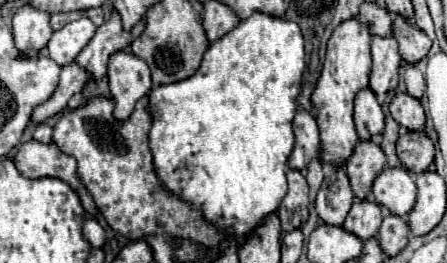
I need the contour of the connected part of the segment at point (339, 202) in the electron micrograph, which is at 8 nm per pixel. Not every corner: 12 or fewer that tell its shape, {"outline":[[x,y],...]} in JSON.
{"outline":[[344,168],[330,172],[316,196],[316,214],[342,226],[354,204]]}

